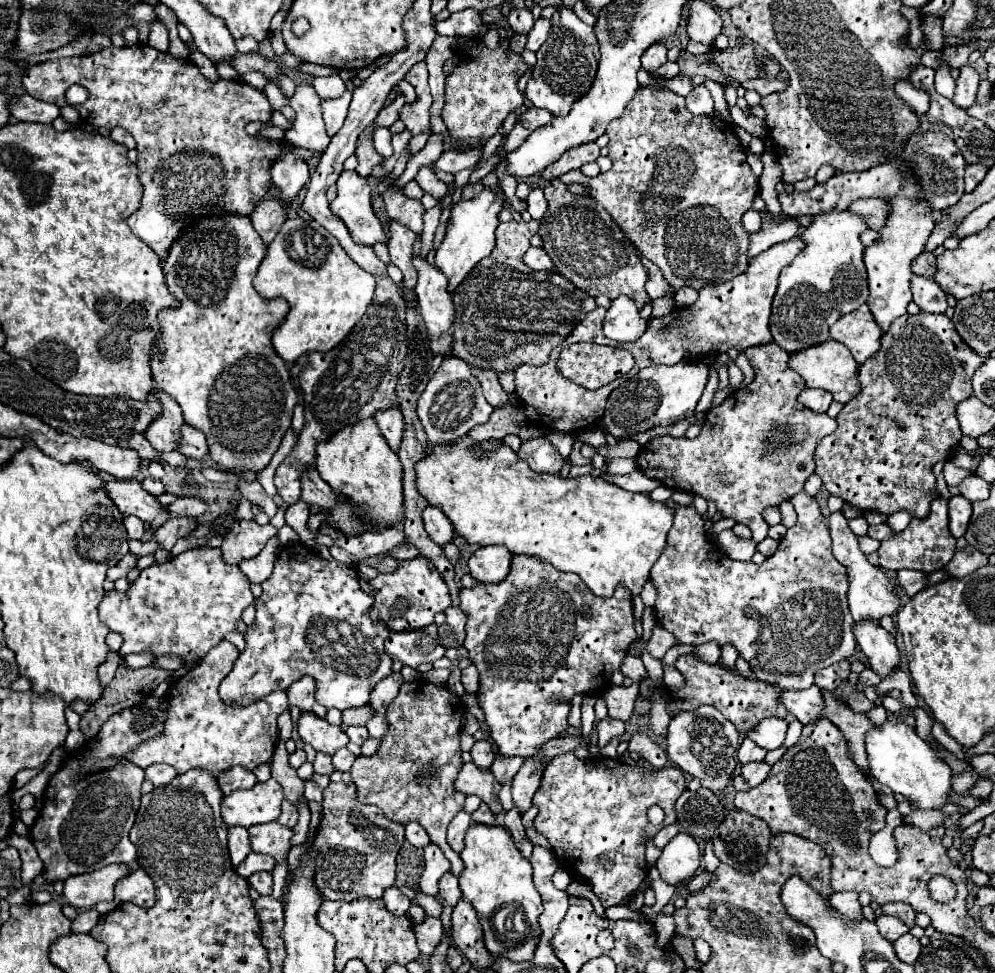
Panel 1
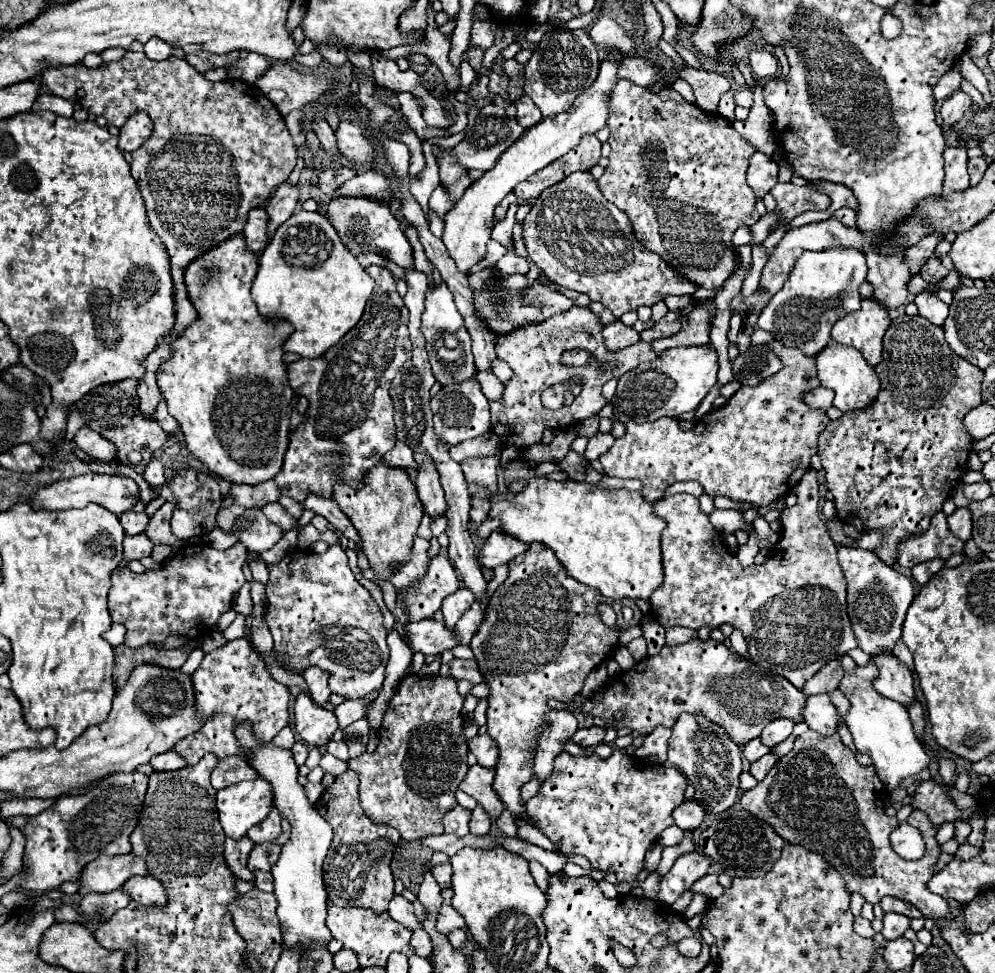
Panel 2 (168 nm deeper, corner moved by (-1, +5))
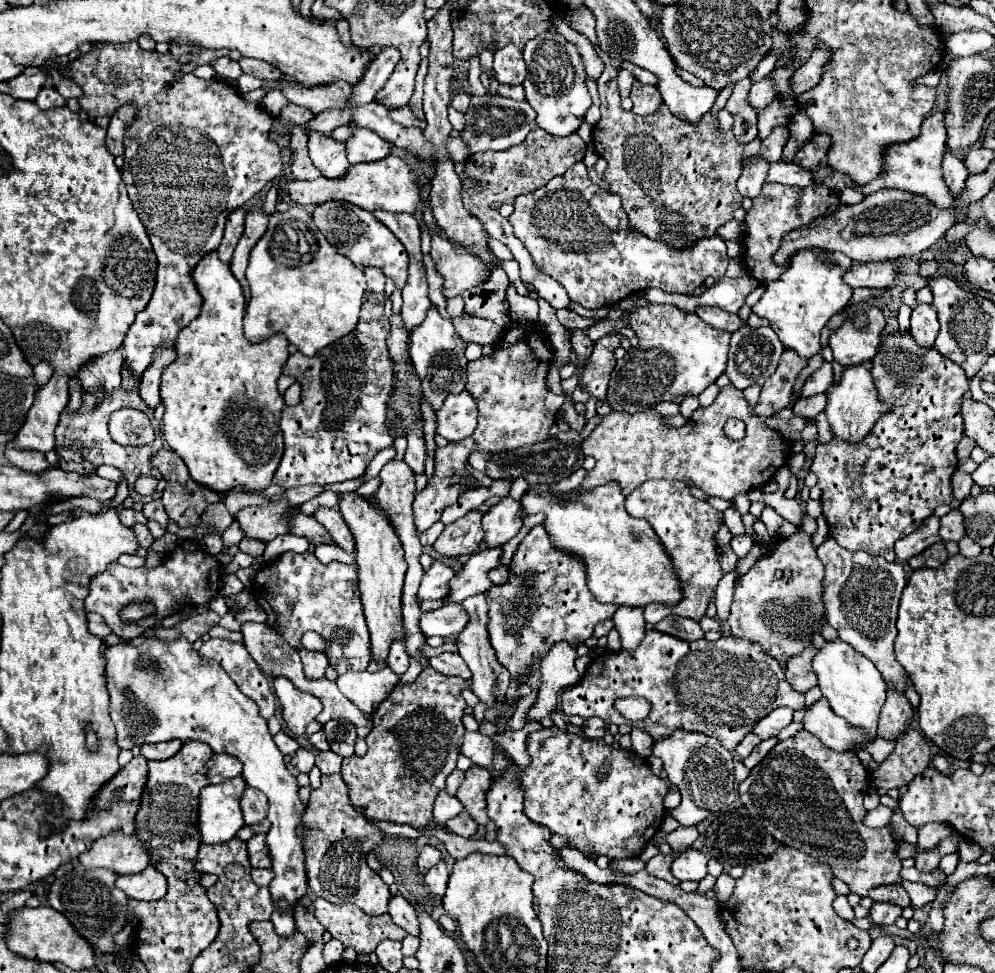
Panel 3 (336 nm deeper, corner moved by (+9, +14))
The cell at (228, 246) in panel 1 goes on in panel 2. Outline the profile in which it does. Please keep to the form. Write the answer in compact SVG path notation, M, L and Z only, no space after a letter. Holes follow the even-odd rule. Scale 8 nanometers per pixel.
M242 233L208 249L204 255L196 257L196 261L190 261L188 269L184 269L184 283L198 317L184 329L182 335L176 335L170 341L172 357L156 371L168 411L180 423L190 455L230 483L252 485L272 479L282 467L284 453L288 449L294 399L294 391L286 377L286 363L282 361L282 343L294 329L288 321L266 319L256 309L250 295L256 269L258 255L248 251Z

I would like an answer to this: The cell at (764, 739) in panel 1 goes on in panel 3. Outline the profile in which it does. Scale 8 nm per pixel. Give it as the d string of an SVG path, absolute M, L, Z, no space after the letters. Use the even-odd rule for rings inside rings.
M776 708L776 710L772 710L768 716L764 716L754 726L754 734L760 736L762 740L768 740L772 736L778 736L778 732L792 722L792 714L794 712L790 708Z

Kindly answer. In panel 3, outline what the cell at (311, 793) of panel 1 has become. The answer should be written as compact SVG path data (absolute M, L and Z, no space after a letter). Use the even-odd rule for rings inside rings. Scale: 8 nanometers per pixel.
M300 748L294 756L292 756L292 766L298 770L298 772L308 772L312 766L314 766L314 752L306 750L306 748Z

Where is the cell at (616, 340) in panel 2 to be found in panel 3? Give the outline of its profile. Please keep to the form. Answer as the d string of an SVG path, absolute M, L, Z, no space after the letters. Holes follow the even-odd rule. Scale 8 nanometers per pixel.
M608 334L604 338L600 338L594 344L594 352L590 356L590 362L586 364L582 378L580 378L580 386L588 390L588 394L596 400L604 400L606 398L606 390L608 390L608 380L610 380L610 372L614 370L616 358L614 358L614 350L618 348L620 340L618 334Z

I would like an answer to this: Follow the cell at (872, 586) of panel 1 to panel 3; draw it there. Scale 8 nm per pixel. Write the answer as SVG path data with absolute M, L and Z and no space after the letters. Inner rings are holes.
M826 538L816 556L824 564L822 578L822 598L826 622L838 632L838 636L848 642L854 650L864 654L880 670L886 684L892 684L900 694L906 692L906 672L894 658L894 638L896 638L896 616L902 588L906 586L904 568L896 562L886 562L882 556L872 556L868 552L850 552L834 538Z

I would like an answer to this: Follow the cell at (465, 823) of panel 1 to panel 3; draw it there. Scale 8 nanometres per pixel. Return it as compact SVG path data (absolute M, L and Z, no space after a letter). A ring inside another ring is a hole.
M442 790L434 802L434 820L438 824L446 824L446 820L458 816L462 810L464 810L462 802L456 796L450 796L446 790Z

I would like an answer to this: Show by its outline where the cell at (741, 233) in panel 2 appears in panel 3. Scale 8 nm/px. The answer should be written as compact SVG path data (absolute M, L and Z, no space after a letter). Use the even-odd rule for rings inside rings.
M584 162L574 164L574 168L568 168L568 172L564 172L562 176L552 178L546 186L530 194L518 196L514 200L514 212L508 220L514 226L514 234L530 252L538 270L542 274L552 276L556 282L560 282L566 288L570 300L590 310L602 308L602 306L616 306L620 300L652 286L664 292L688 294L688 292L694 292L710 276L720 280L728 266L726 244L718 236L698 240L694 248L670 248L668 244L642 236L642 232L630 226L628 216L620 206L620 196L614 196L602 190L600 186L596 186L590 180Z

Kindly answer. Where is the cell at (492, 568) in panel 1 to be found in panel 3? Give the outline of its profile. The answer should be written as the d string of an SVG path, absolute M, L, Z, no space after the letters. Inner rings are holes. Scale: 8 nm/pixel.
M502 498L496 506L492 506L484 516L482 516L482 526L484 526L484 542L488 548L496 548L506 544L512 536L518 534L522 526L522 518L518 516L520 502L514 498Z

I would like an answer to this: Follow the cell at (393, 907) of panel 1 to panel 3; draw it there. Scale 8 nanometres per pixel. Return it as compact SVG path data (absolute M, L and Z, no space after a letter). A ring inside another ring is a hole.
M394 896L388 904L388 914L394 924L404 928L412 936L418 936L418 912L408 900L404 900L402 896Z

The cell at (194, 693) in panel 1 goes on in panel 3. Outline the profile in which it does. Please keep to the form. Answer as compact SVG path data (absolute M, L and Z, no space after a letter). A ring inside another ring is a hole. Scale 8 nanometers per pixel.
M210 638L202 644L200 656L216 660L220 668L224 668L226 674L238 684L240 692L258 704L264 718L270 718L274 714L274 694L270 690L270 682L258 668L258 664L250 660L250 654L246 652L246 646L242 642Z

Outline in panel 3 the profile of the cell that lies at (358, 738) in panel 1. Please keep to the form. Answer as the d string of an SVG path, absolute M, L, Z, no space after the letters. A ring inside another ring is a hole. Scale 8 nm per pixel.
M338 718L330 720L324 724L324 734L330 744L330 750L348 758L354 754L354 744L356 744L356 728L352 722Z

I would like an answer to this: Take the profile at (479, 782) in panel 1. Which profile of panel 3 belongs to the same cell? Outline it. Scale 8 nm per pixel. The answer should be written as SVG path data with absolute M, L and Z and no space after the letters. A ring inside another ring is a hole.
M470 766L466 772L466 780L462 782L460 790L456 792L458 800L462 800L466 812L482 826L488 824L486 814L486 792L490 790L492 774L488 768L482 766Z

